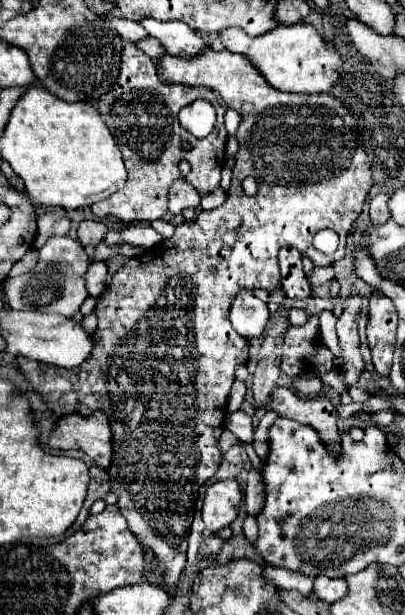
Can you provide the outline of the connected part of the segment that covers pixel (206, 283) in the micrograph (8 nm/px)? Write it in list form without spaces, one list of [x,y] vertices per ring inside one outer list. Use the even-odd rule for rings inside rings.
[[[204,50],[204,54],[196,58],[166,54],[158,60],[158,74],[164,82],[208,86],[224,98],[228,108],[242,114],[242,130],[238,130],[240,152],[236,154],[230,196],[224,206],[210,212],[202,210],[196,220],[182,222],[174,238],[164,240],[158,248],[146,250],[140,258],[128,260],[128,264],[116,272],[94,310],[98,316],[96,346],[80,368],[50,368],[48,364],[28,358],[18,358],[18,368],[56,414],[78,412],[90,416],[102,410],[112,418],[116,450],[108,470],[112,492],[118,496],[118,506],[132,534],[144,550],[154,554],[156,564],[144,568],[146,582],[168,586],[166,592],[174,596],[180,572],[186,564],[186,546],[198,490],[216,474],[222,462],[218,440],[224,428],[226,400],[234,382],[234,370],[248,360],[248,340],[228,322],[228,306],[238,290],[274,290],[280,284],[278,250],[282,246],[296,246],[300,252],[306,252],[316,266],[330,266],[344,258],[348,230],[362,212],[362,204],[374,180],[358,120],[330,94],[280,92],[266,82],[246,56],[228,50]],[[244,176],[256,178],[256,196],[246,196],[242,192],[240,182]],[[324,228],[340,236],[334,254],[318,252],[312,246],[314,234]]]

